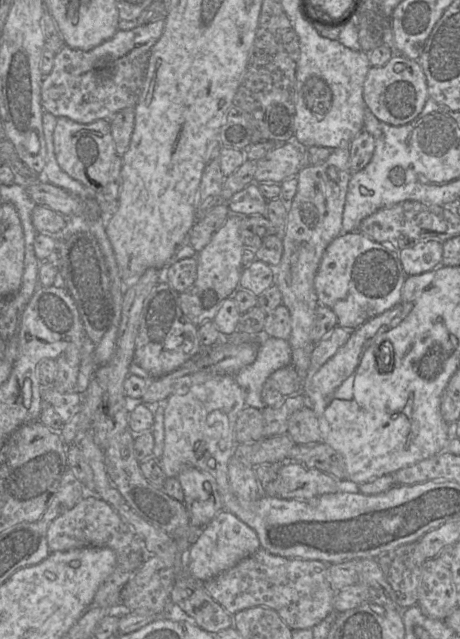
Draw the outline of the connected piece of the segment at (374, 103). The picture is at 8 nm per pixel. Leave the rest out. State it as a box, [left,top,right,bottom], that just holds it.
[363,53,429,126]

